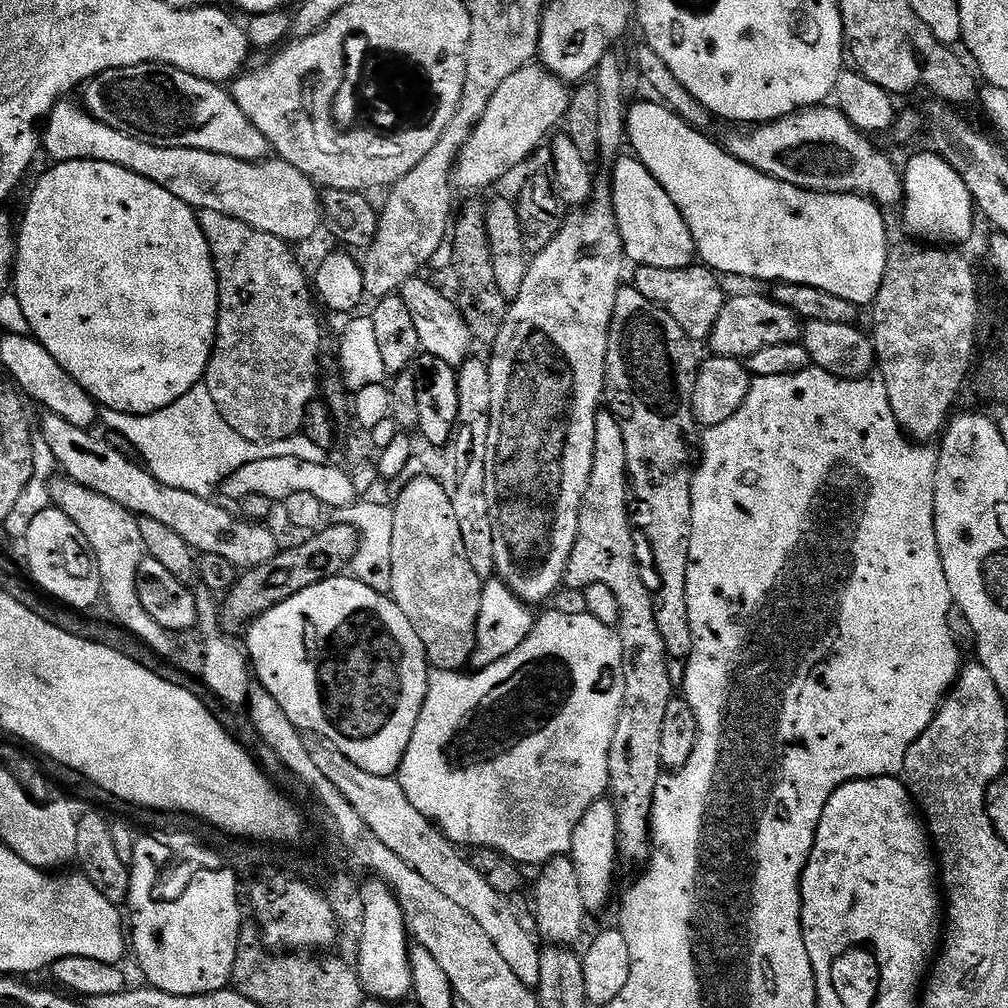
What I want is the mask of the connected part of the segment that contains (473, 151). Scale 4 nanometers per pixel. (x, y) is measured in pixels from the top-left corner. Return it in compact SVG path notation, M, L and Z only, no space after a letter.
M529 66L510 74L506 82L490 98L486 114L476 124L466 146L456 159L452 170L455 191L480 194L483 188L499 182L516 167L523 165L553 135L552 127L559 125L568 112L569 85L553 76L543 66Z

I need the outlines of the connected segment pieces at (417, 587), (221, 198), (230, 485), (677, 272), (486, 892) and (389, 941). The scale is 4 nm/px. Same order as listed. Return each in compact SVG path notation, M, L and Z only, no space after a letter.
M432 477L414 478L394 500L394 538L391 551L393 586L391 597L410 618L410 626L422 638L425 657L433 669L460 672L469 663L475 647L475 624L478 622L482 577L474 574L470 558L466 558L466 545L462 543L462 530L450 498L440 481Z
M68 103L53 106L46 118L48 129L44 136L42 132L42 148L48 151L49 161L61 164L93 160L122 166L162 186L162 190L170 190L174 198L186 202L193 210L218 210L218 214L238 218L238 222L262 230L262 234L274 234L274 238L289 242L308 240L316 231L321 231L321 193L317 185L285 160L272 158L267 162L253 162L226 158L224 154L206 150L159 148L138 142L118 130L110 130L110 126L95 120L79 103Z
M265 456L258 462L248 463L241 470L235 471L230 478L224 480L220 494L232 502L239 502L250 494L259 494L270 498L274 504L282 504L291 495L308 493L318 498L326 508L341 510L350 507L357 501L357 495L352 486L350 474L340 470L333 463L312 464L311 461L295 460L293 458L274 458Z
M640 266L635 269L636 281L634 287L652 303L656 303L662 310L668 311L671 318L682 326L682 330L693 342L707 341L712 335L714 326L718 322L718 314L722 314L726 293L720 289L717 273L707 266L693 266L690 268L655 268L654 266Z
M308 738L306 750L310 750L310 758L318 766L319 772L329 782L334 782L334 786L338 786L340 793L346 797L346 802L354 806L358 818L363 818L366 826L374 830L378 842L382 842L386 850L394 850L394 854L398 854L402 862L418 870L418 874L422 874L422 878L426 878L430 886L434 886L445 898L450 898L459 908L466 910L466 914L470 914L470 918L474 918L474 922L482 926L486 938L494 942L498 954L502 954L506 966L514 970L518 982L536 990L541 977L539 960L542 951L541 945L536 945L537 937L524 929L523 922L516 917L516 912L512 909L513 901L494 890L474 870L469 857L460 856L461 849L446 839L431 820L427 820L422 814L418 814L418 810L414 810L414 806L410 806L410 800L406 798L399 779L366 774L362 766L354 766L354 762L350 762L350 758L342 754L342 750L338 750L326 740Z
M375 878L368 879L360 887L361 904L364 910L364 924L360 931L360 940L358 944L358 952L356 957L355 970L359 975L359 982L365 997L373 1000L379 1000L387 1004L400 1002L405 997L411 995L412 990L412 971L409 962L411 960L410 933L405 924L405 918L402 914L400 903L393 895L391 889L383 880Z

